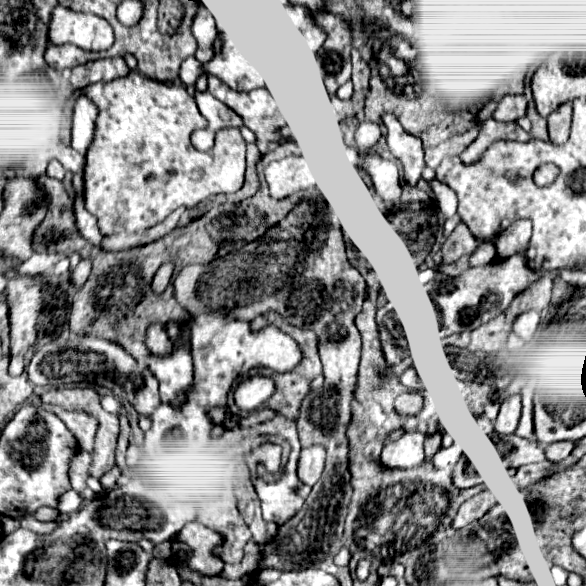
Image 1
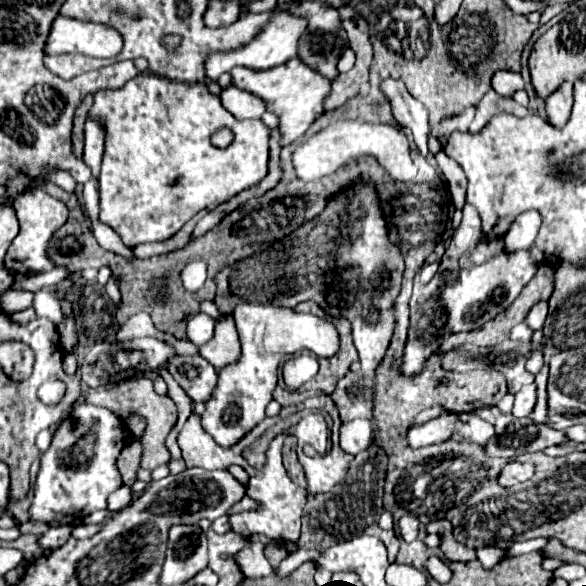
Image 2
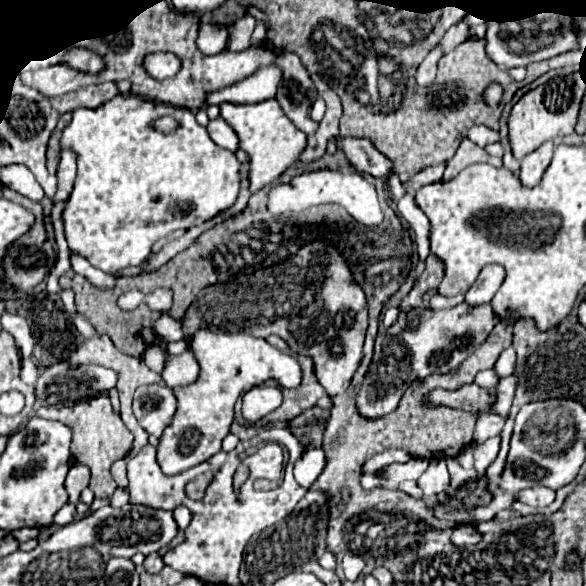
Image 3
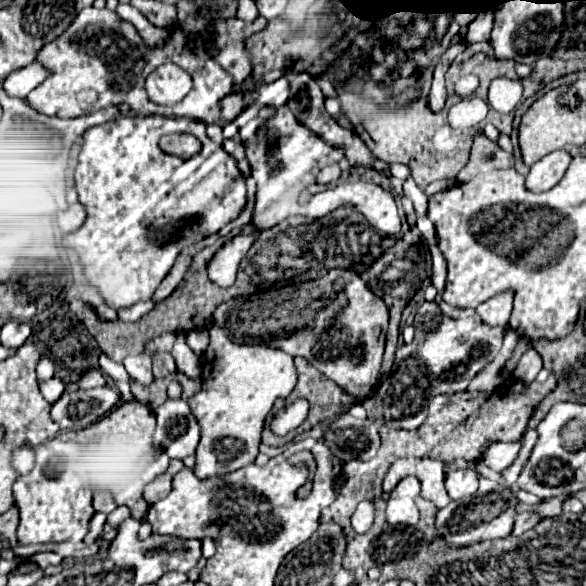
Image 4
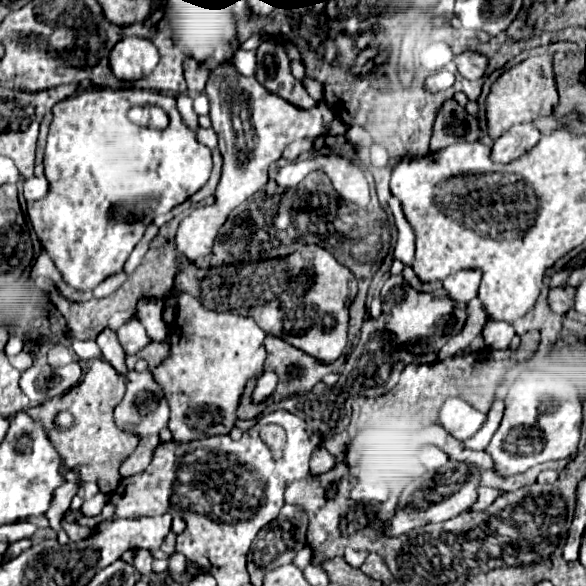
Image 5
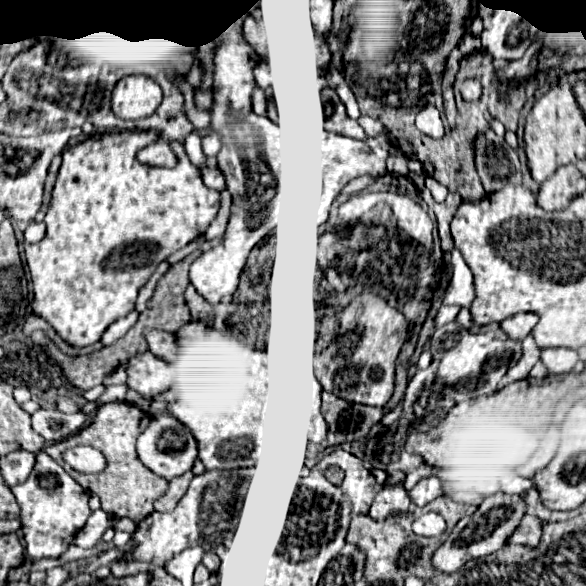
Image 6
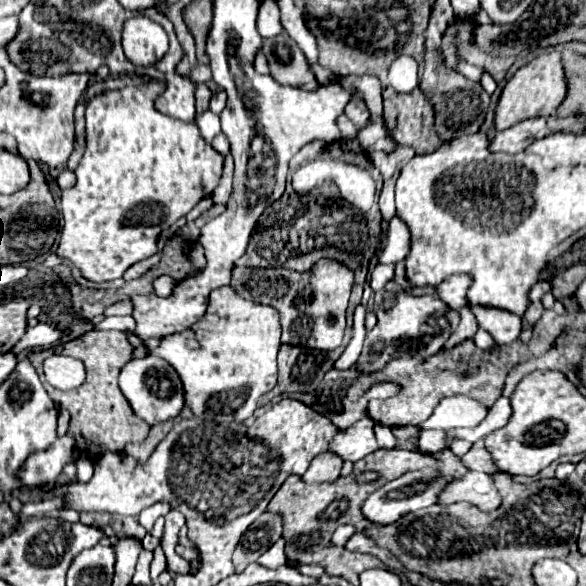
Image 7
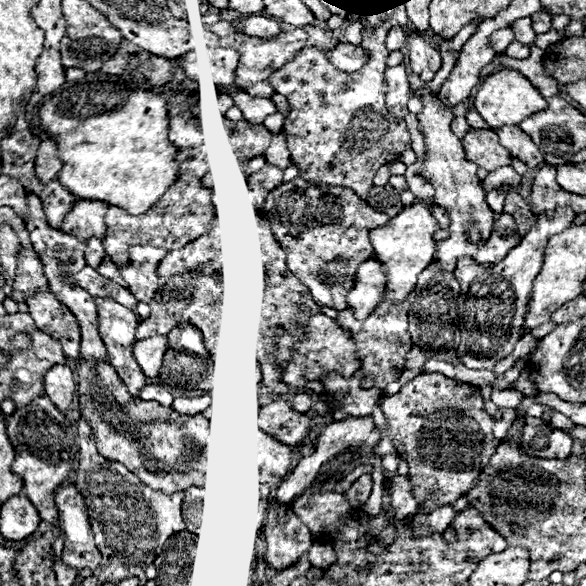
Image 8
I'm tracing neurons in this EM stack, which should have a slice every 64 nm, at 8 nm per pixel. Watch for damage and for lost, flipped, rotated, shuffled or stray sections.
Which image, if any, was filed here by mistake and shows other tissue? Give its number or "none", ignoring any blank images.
8

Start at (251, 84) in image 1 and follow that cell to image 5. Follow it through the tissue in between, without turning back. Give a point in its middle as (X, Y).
(245, 60)

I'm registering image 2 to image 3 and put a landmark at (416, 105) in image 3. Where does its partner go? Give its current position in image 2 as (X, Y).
(439, 45)

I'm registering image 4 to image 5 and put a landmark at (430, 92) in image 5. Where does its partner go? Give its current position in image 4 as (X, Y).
(460, 121)

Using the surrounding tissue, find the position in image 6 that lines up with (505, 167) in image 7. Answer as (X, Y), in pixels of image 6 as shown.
(553, 225)

